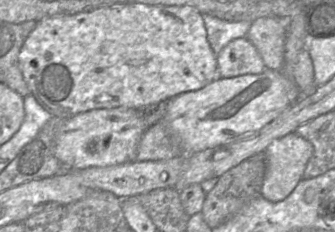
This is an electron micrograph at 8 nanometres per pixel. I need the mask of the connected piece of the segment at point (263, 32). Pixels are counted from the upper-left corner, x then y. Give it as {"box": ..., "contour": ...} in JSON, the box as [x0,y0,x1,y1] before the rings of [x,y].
{"box":[246,17,286,70],"contour":[[[263,17],[251,23],[246,39],[256,48],[265,66],[282,70],[286,19]]]}

